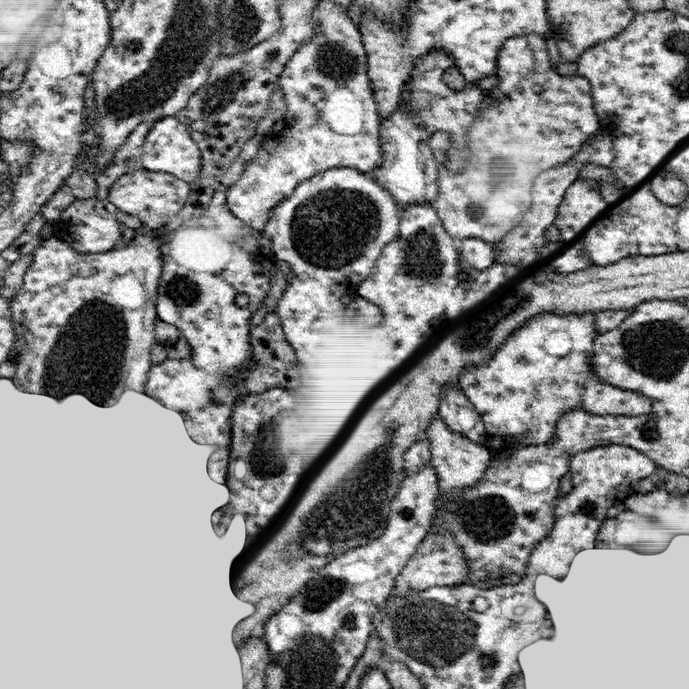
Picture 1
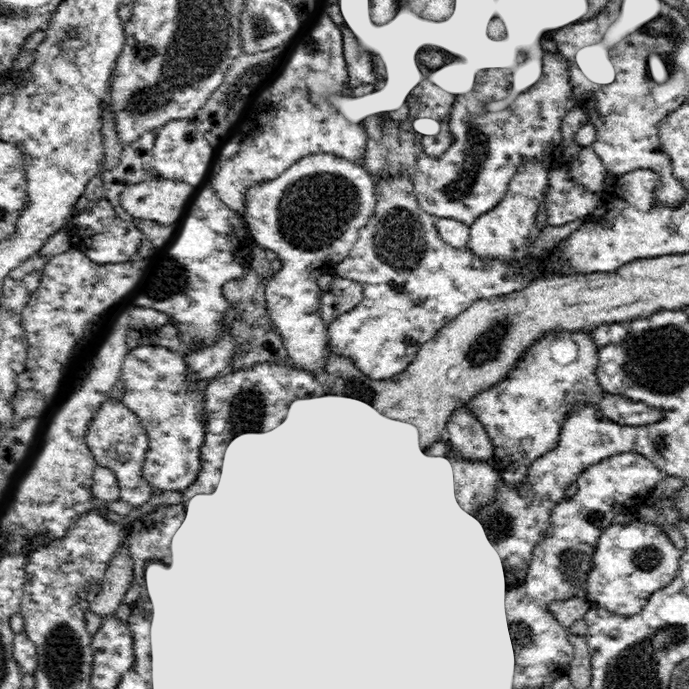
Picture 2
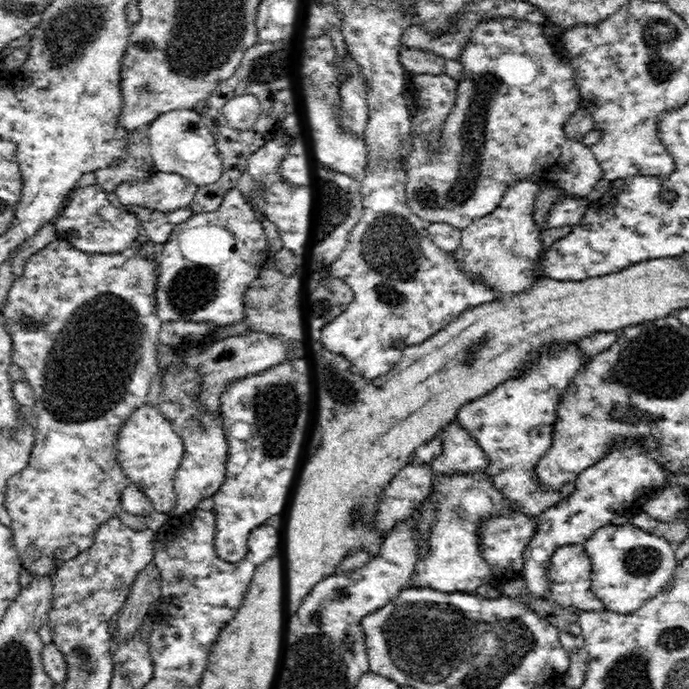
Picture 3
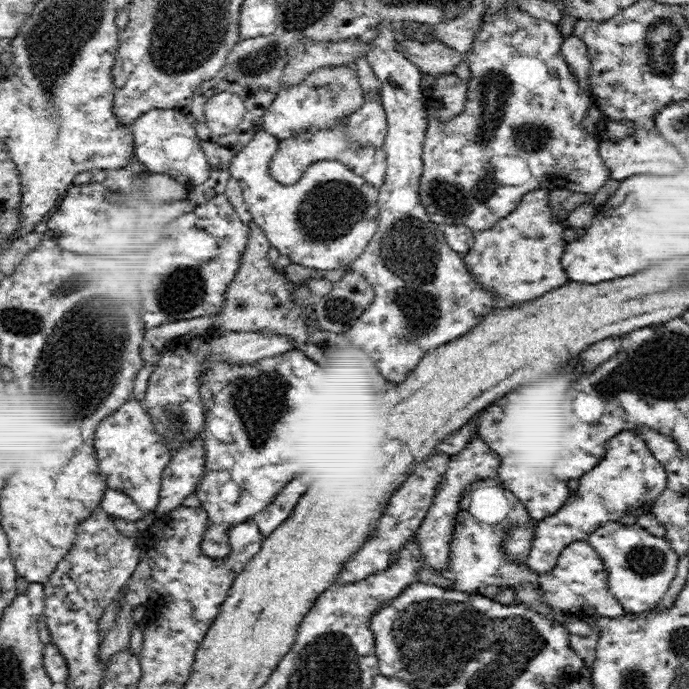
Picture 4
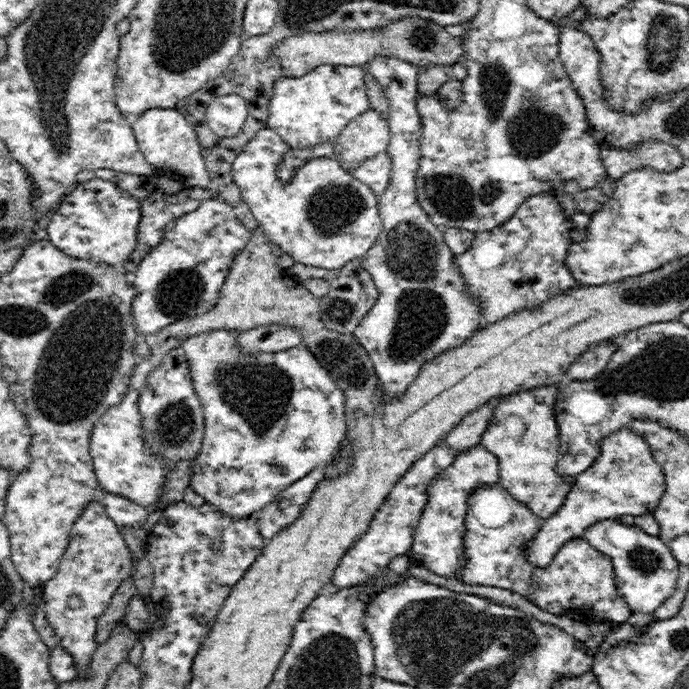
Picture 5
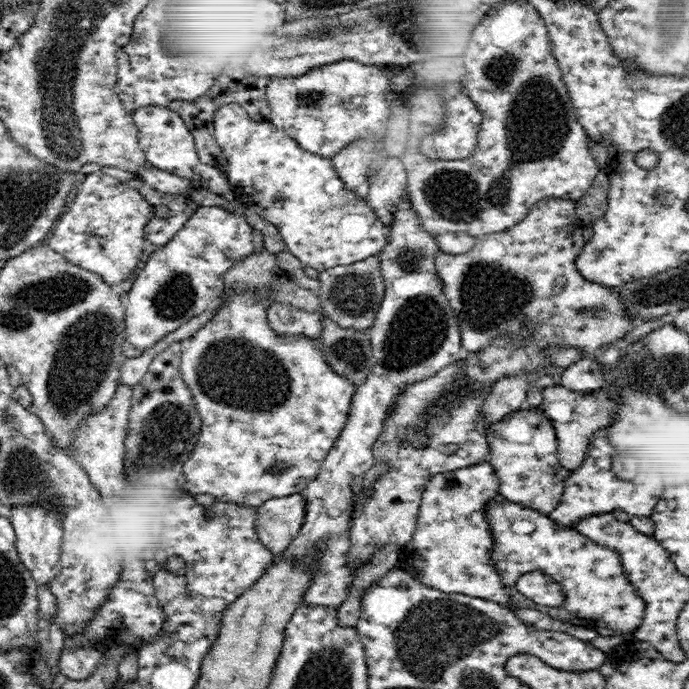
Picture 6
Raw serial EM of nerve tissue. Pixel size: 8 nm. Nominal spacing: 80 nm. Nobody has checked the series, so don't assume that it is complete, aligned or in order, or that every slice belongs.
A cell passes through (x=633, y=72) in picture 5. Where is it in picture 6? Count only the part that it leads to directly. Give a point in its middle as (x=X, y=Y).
(x=654, y=30)

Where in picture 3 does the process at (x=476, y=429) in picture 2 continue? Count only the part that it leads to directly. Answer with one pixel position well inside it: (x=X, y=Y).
(x=462, y=454)

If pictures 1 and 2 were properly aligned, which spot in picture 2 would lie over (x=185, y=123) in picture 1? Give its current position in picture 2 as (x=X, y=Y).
(x=195, y=127)

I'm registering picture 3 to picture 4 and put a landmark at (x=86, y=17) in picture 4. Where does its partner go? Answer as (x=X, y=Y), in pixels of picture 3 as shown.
(x=99, y=18)

